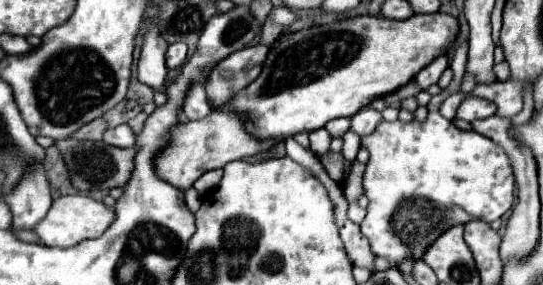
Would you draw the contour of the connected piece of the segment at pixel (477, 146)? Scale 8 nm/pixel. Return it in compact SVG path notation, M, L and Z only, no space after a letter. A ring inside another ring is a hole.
M462 41L454 49L450 69L454 71L454 81L444 89L444 93L434 95L428 105L428 119L424 123L402 123L402 121L382 121L374 133L360 139L360 147L370 153L364 171L364 193L368 197L368 215L362 221L362 233L370 241L370 249L376 257L386 257L392 267L398 267L404 259L418 261L424 257L428 245L432 245L444 231L454 225L464 225L474 219L484 219L492 223L500 219L514 203L514 175L510 171L510 161L496 143L490 143L484 135L476 131L462 131L438 113L438 105L444 95L458 91L462 75L468 61L468 41Z

